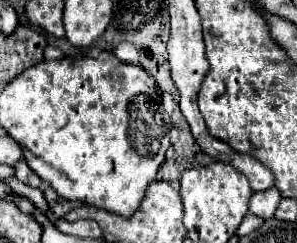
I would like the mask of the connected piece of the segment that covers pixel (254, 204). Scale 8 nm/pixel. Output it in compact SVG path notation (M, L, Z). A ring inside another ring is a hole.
M271 187L267 191L257 191L249 199L249 211L261 219L271 219L277 209L279 199L281 199L281 195L279 195L277 187Z

